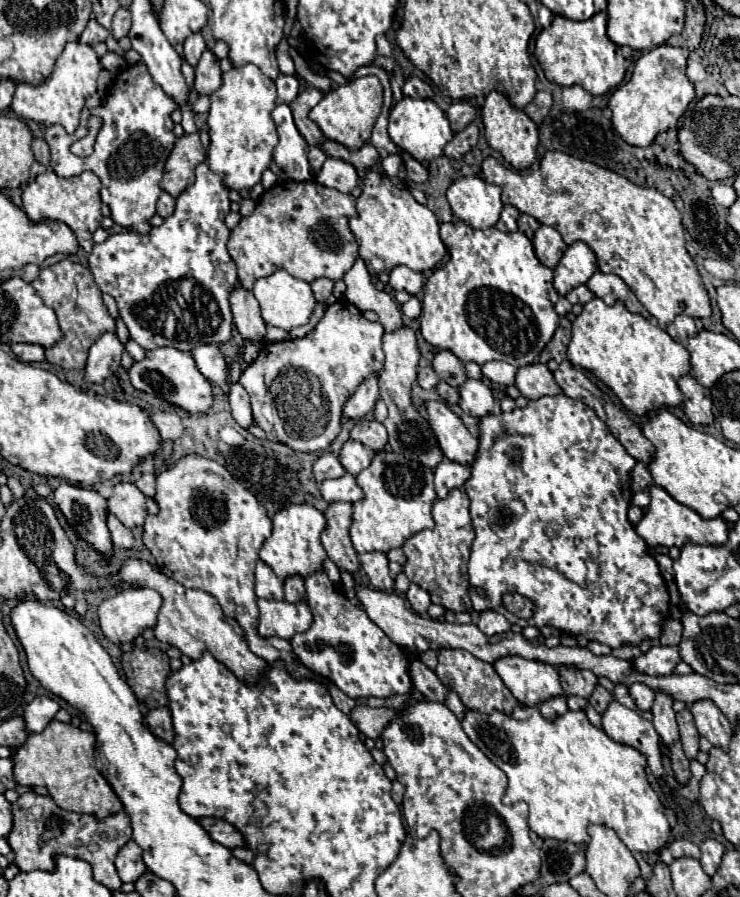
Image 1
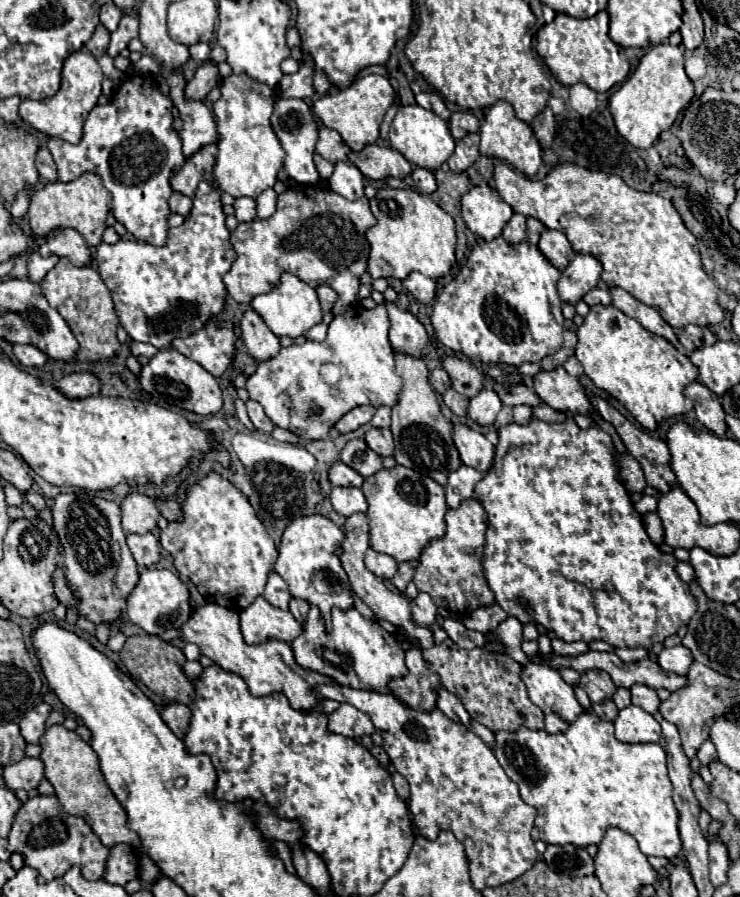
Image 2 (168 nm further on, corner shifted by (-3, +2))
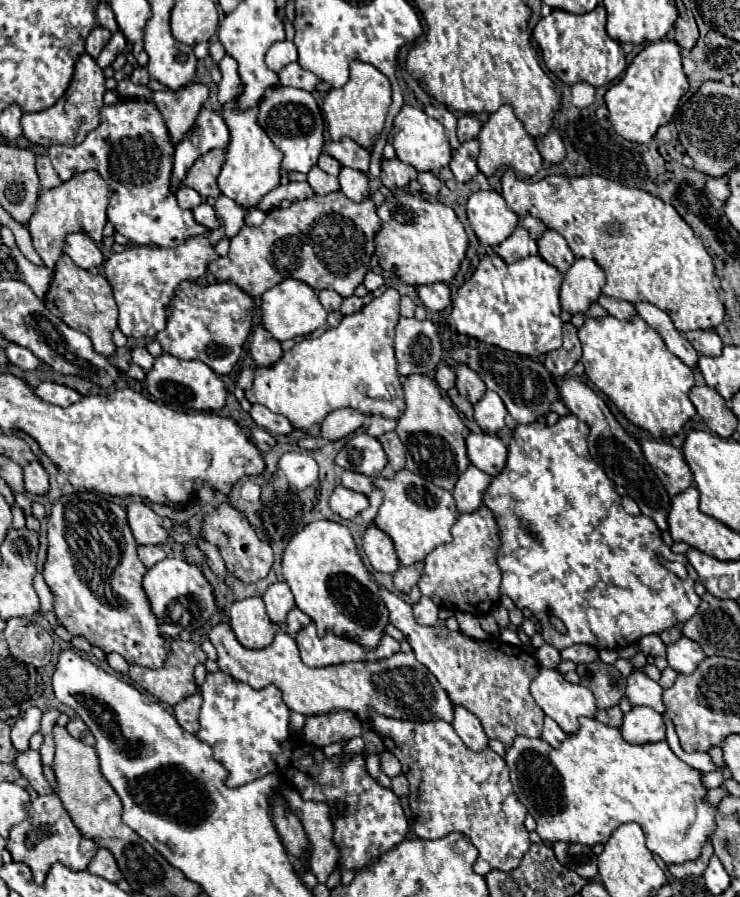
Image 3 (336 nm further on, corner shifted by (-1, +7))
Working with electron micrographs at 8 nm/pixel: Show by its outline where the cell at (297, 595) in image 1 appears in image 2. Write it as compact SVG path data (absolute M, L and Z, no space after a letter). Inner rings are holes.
M292 598L290 600L290 612L294 614L294 618L296 620L300 620L300 622L304 622L306 620L306 614L308 614L308 604L304 604L304 600L296 600L296 598Z

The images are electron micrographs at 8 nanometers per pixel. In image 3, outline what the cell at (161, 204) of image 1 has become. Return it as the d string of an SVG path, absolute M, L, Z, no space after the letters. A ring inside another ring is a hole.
M182 185L182 187L178 189L176 199L178 199L178 205L184 207L184 209L194 209L194 207L198 207L198 205L202 203L202 197L200 197L194 189L190 189L190 187L186 187L186 185Z

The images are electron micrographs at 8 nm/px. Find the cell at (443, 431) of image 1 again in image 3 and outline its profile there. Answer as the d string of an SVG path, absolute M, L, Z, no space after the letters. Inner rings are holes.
M470 433L466 437L468 457L474 467L482 469L488 475L500 475L502 467L506 465L508 449L506 445L496 437L488 433Z

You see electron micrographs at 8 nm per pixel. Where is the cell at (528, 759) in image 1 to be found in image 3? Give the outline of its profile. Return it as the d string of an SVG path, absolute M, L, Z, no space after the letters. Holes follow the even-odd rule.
M582 717L580 731L570 735L560 749L552 749L544 739L518 737L514 745L506 749L506 765L510 767L514 793L536 819L536 831L544 843L564 841L592 847L596 843L606 843L622 823L636 821L646 835L648 849L660 855L666 865L680 865L696 861L704 843L716 829L716 805L706 801L708 789L702 783L702 771L680 761L666 741L630 745L622 739L618 729L602 725L596 719Z

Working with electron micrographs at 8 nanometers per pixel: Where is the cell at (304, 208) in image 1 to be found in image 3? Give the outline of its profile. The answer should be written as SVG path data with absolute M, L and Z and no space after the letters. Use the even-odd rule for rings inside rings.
M334 191L328 195L314 195L312 199L296 201L288 209L272 209L266 213L266 219L258 227L242 227L236 237L230 239L230 249L226 257L218 257L210 263L208 271L218 281L234 281L246 293L260 297L270 287L278 285L282 279L298 279L310 285L314 291L332 289L340 293L344 299L354 295L354 289L362 283L370 257L374 255L374 237L382 229L382 221L376 215L376 205L372 199L362 203L350 201L342 191Z

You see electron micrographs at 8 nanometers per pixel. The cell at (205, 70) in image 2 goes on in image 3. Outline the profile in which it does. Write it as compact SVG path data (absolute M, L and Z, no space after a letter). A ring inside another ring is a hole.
M192 83L176 93L156 91L152 95L152 103L158 107L158 111L162 111L162 117L166 119L166 127L170 131L170 139L174 145L178 145L182 141L182 135L190 131L206 99L208 99L208 89L198 83Z

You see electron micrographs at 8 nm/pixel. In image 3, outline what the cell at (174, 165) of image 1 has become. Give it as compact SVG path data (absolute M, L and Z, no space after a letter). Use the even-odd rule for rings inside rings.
M212 149L206 155L198 157L194 161L194 165L190 167L184 185L192 187L194 191L198 191L204 199L206 197L218 197L220 189L216 185L216 177L220 173L220 167L224 163L224 151L222 149Z

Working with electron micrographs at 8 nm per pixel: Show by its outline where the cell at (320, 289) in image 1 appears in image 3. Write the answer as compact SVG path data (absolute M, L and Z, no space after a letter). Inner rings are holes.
M324 289L324 291L320 291L318 295L320 295L320 301L322 301L322 305L324 305L324 309L326 309L328 313L330 313L330 311L338 311L340 305L342 305L342 301L344 301L336 291L330 291L330 289Z

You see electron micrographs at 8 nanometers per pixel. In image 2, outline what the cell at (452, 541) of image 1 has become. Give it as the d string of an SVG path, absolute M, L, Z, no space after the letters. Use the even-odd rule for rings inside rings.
M468 498L458 508L448 508L444 536L432 538L424 546L412 578L420 592L432 596L436 606L466 616L480 606L494 604L494 596L482 574L484 532L486 532L486 510L478 500Z

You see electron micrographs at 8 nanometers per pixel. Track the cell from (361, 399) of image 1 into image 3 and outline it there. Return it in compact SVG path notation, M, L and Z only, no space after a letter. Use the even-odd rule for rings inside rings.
M336 409L322 421L322 437L328 441L338 441L350 433L354 433L358 427L362 427L364 415L356 409Z

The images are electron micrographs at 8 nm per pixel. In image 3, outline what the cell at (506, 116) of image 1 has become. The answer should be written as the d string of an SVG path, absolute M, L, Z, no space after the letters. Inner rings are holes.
M502 105L496 113L490 115L490 119L484 123L484 127L482 127L480 135L478 135L478 141L480 141L478 169L486 177L492 177L500 167L510 167L518 175L522 175L524 179L530 179L540 171L540 167L544 163L538 149L536 149L536 141L526 133L524 125L516 119L510 105Z

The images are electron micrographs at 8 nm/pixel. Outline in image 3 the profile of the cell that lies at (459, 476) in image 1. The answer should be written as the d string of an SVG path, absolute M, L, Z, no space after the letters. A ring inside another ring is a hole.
M470 465L458 479L452 495L456 499L458 511L460 513L472 513L476 511L482 501L484 501L484 493L488 489L488 485L492 483L492 477L480 469L476 469L474 465Z

